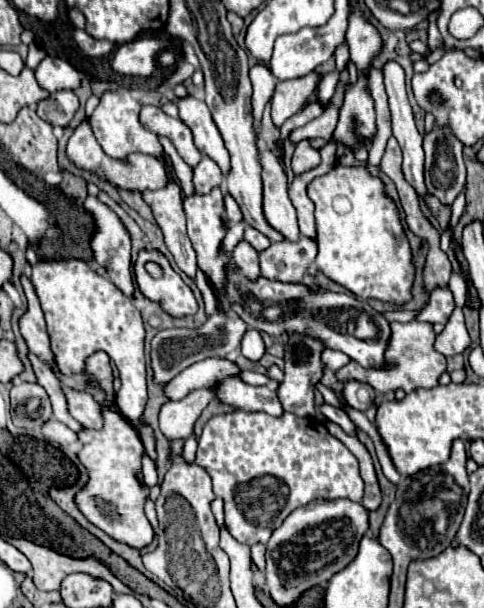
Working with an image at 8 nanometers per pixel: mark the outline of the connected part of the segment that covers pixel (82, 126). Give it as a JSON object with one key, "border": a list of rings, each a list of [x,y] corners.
{"border":[[[85,117],[73,131],[73,135],[69,137],[67,143],[67,157],[69,161],[85,171],[95,173],[97,177],[101,177],[103,181],[107,181],[109,185],[117,187],[117,189],[125,189],[125,191],[135,191],[135,193],[143,193],[145,189],[163,189],[165,185],[169,185],[169,177],[165,173],[163,163],[157,157],[149,157],[145,153],[131,153],[129,161],[113,161],[113,157],[105,155],[101,145],[97,143],[97,139],[93,137],[91,125],[89,125],[89,117]]]}

